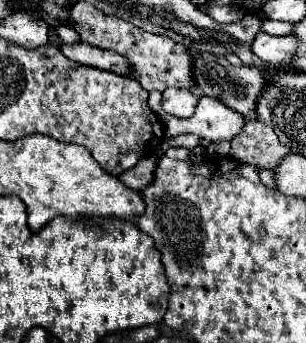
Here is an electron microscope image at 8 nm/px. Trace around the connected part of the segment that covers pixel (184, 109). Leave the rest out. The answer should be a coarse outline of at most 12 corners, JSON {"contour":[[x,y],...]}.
{"contour":[[167,88],[163,110],[191,118],[199,96],[187,88]]}

